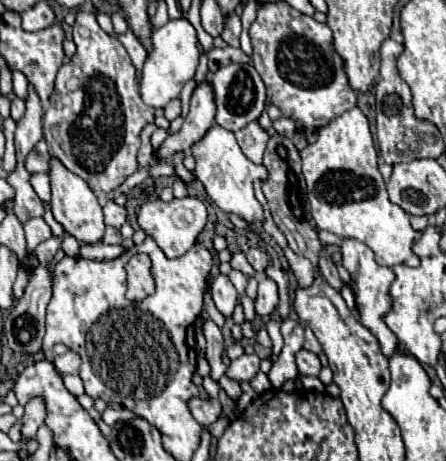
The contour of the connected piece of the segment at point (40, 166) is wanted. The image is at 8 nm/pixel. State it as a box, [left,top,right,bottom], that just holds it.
[25,140,49,172]

